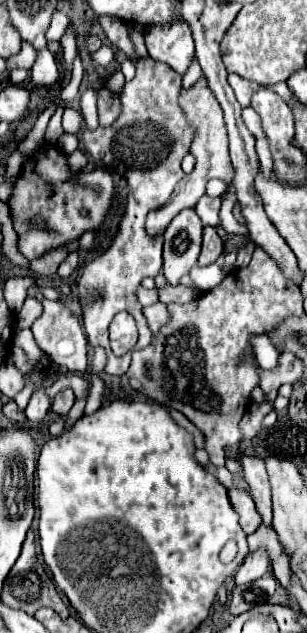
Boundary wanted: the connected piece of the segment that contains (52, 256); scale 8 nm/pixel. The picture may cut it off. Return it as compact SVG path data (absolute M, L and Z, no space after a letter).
M78 240L68 242L68 244L56 248L56 250L52 250L52 252L48 252L46 256L42 256L42 258L38 258L38 260L32 260L32 262L30 262L30 270L36 272L36 274L40 274L40 276L54 276L56 270L58 270L58 266L60 266L60 262L62 262L62 260L66 258L66 254L72 252L72 250L78 250Z

